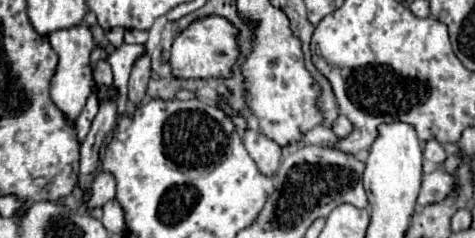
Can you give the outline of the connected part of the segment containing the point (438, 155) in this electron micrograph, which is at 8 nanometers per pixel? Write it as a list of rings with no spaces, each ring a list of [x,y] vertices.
[[[430,140],[430,142],[426,142],[426,154],[424,154],[424,158],[436,162],[438,166],[442,166],[444,160],[446,160],[446,152],[444,152],[444,148],[436,140]]]

